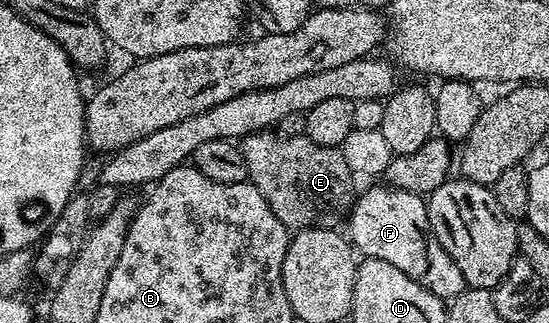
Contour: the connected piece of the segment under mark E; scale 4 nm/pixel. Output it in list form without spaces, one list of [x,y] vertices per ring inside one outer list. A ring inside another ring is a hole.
[[[263,131],[249,133],[240,141],[240,148],[250,172],[249,184],[258,188],[260,195],[264,195],[268,207],[272,207],[272,215],[276,215],[276,219],[280,219],[280,223],[284,223],[287,230],[297,231],[321,226],[337,213],[349,214],[356,200],[356,181],[345,163],[341,148],[312,143],[305,135],[290,136],[294,137],[277,137],[274,131]]]

